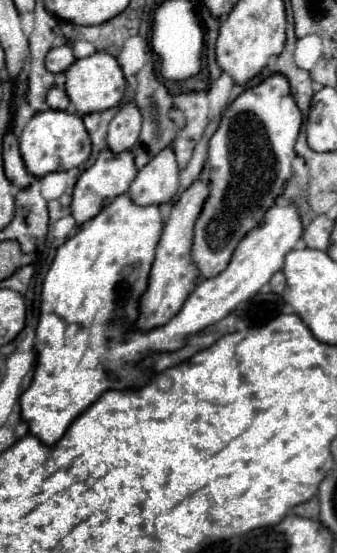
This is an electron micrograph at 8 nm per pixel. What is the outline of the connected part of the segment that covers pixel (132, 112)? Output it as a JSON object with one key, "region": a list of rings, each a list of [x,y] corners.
{"region":[[[128,102],[120,108],[120,112],[112,118],[110,128],[108,128],[108,148],[112,152],[120,150],[130,150],[138,136],[140,136],[140,126],[142,126],[142,112],[134,102]]]}

